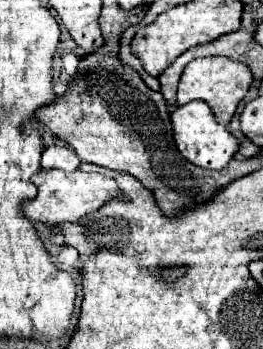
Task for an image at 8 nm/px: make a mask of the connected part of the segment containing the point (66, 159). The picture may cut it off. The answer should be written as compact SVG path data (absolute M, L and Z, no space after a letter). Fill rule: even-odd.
M49 146L41 154L41 168L45 168L45 170L57 168L63 172L73 172L79 168L79 164L81 164L81 160L77 158L77 154L65 146Z

